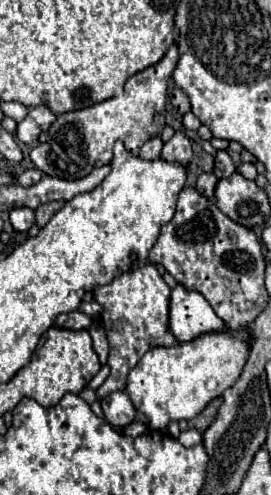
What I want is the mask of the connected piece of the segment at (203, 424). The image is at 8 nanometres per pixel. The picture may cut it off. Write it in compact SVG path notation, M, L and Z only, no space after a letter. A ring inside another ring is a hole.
M216 397L216 399L210 401L210 403L206 405L206 409L204 409L202 413L198 413L192 421L182 421L182 423L180 423L182 431L186 431L186 429L196 429L196 431L204 433L204 431L212 425L212 421L216 419L216 413L218 413L220 403L222 403L222 397Z

